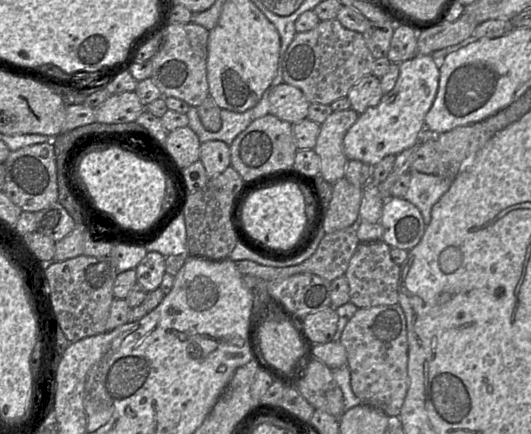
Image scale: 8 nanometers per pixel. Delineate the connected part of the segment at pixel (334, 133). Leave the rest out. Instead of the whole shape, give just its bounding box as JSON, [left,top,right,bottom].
[314,108,358,184]

